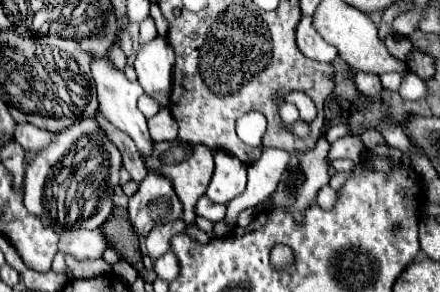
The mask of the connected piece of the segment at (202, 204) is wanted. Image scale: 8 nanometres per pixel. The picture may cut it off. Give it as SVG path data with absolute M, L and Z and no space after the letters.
M203 195L203 197L197 201L197 205L195 205L195 215L205 217L205 219L217 223L217 221L223 221L223 217L225 217L225 209L227 209L225 205L213 203L213 201L209 201L207 195Z

